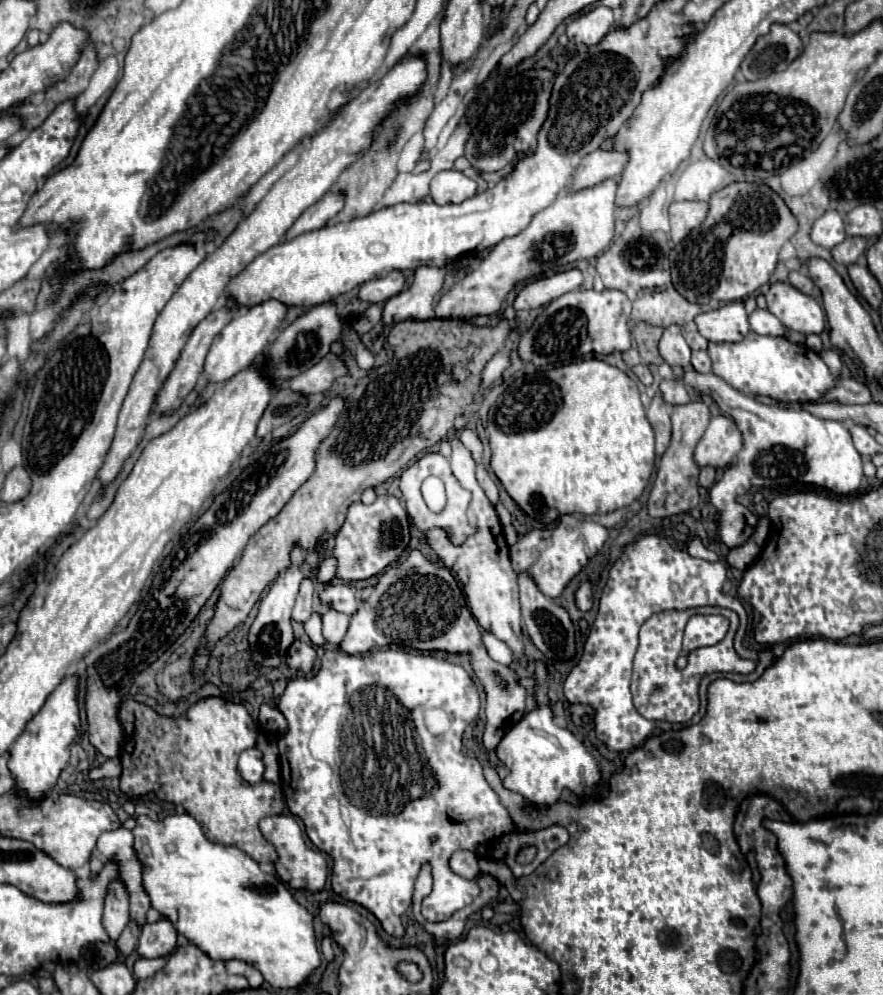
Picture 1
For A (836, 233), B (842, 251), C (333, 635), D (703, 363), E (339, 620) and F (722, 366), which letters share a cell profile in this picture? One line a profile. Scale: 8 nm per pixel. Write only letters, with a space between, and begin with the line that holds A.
A
B
C E
D
F

